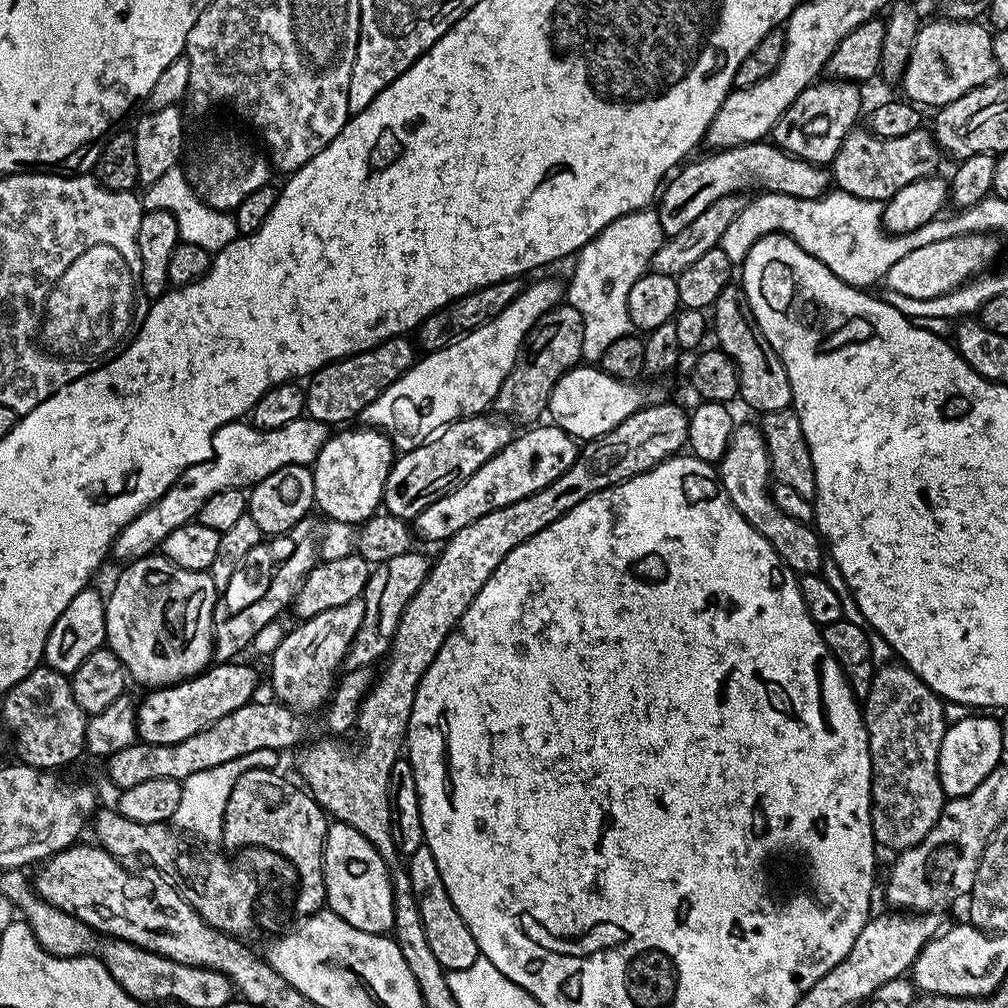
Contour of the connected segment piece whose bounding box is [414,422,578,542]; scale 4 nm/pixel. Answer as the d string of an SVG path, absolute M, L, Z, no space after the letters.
M553 422L541 423L529 427L524 433L513 435L512 440L494 458L482 462L466 482L462 482L450 494L442 494L438 502L430 502L422 514L414 521L414 532L424 540L448 540L458 530L470 526L470 522L478 522L482 514L490 514L490 510L502 510L502 506L510 506L510 502L518 502L521 498L530 498L538 490L546 490L554 478L566 474L570 466L574 466L578 444Z

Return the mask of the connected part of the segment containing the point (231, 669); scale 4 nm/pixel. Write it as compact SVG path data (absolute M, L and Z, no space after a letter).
M216 662L199 676L182 680L179 684L160 686L146 700L136 705L136 734L146 744L173 744L206 730L218 718L234 714L242 706L253 703L256 683L260 676L248 664Z

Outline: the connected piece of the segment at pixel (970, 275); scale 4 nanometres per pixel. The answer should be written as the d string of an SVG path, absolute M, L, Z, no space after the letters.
M967 232L964 236L951 236L930 242L927 246L918 246L918 250L910 250L910 254L898 258L898 262L886 270L883 287L888 287L908 300L939 301L946 293L955 292L969 280L987 273L1000 256L999 242L995 235L987 232Z

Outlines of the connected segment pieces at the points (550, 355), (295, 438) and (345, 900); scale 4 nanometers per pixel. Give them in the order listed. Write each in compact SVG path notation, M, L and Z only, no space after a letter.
M561 302L542 314L542 318L538 318L538 322L534 322L526 334L518 358L498 390L494 401L495 411L509 421L521 420L524 426L539 421L539 416L544 416L548 411L548 399L555 384L570 369L581 363L583 333L582 314L578 314L572 304Z
M301 418L294 422L286 422L278 430L262 430L252 427L248 422L237 422L222 426L212 439L212 456L206 462L198 462L190 466L162 498L158 498L138 518L134 518L119 532L112 544L111 555L123 562L143 560L151 557L152 552L161 547L166 534L178 530L178 526L193 523L199 517L206 498L218 494L218 490L243 488L250 490L262 478L274 474L274 470L282 470L282 466L291 464L313 465L316 463L322 446L330 435L329 425Z
M339 822L327 825L324 834L324 877L326 878L327 907L338 918L350 922L354 930L388 934L394 922L394 898L389 865L374 850L354 826Z

